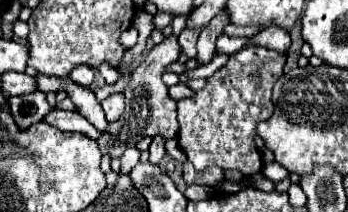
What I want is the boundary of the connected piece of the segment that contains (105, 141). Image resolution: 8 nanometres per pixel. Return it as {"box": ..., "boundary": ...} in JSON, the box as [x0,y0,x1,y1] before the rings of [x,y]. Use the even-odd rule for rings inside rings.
{"box":[97,35,181,151],"boundary":[[[171,35],[163,39],[163,43],[155,45],[145,61],[137,65],[133,71],[133,79],[129,81],[125,93],[125,111],[119,117],[119,121],[113,121],[107,125],[107,129],[101,133],[97,145],[99,147],[117,147],[117,151],[123,151],[121,147],[135,147],[143,137],[147,137],[145,131],[157,131],[157,135],[163,135],[165,139],[175,139],[179,131],[177,123],[177,101],[173,101],[167,93],[165,83],[161,81],[161,75],[165,71],[165,65],[177,61],[181,49],[177,43],[177,37]]]}

